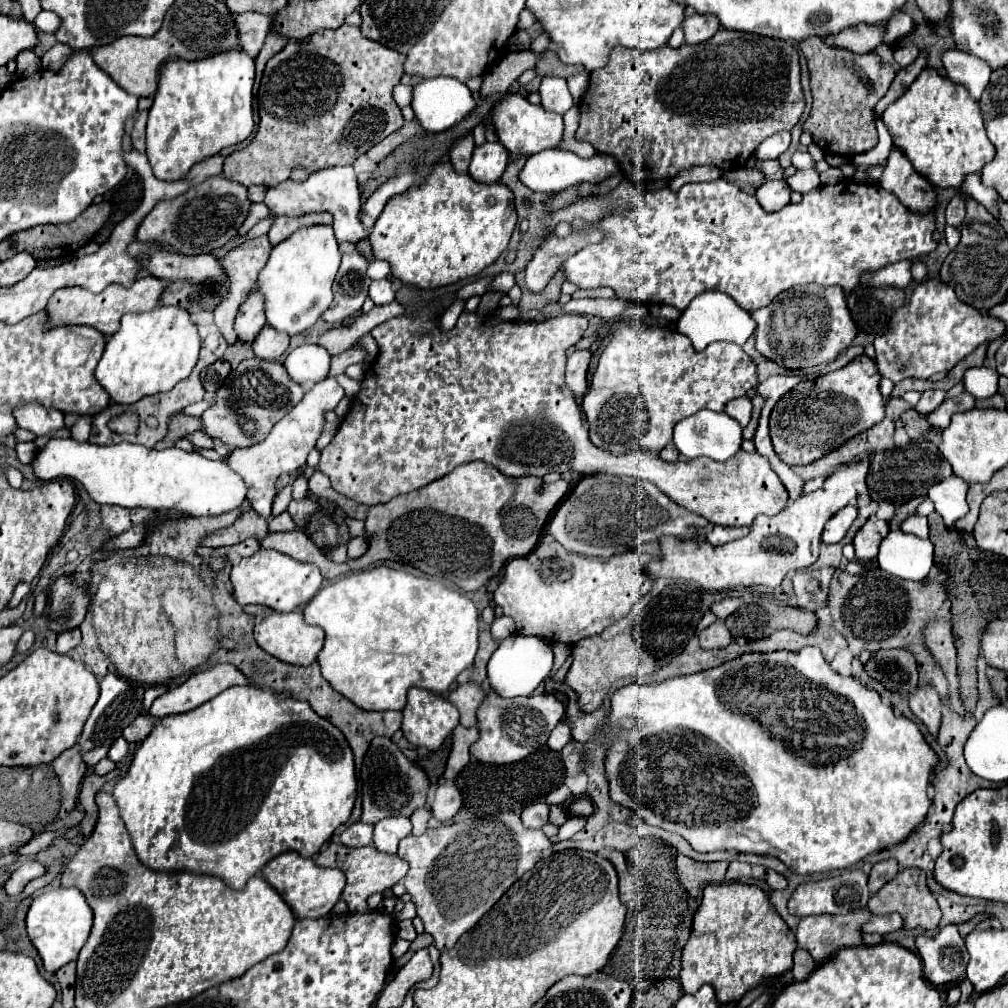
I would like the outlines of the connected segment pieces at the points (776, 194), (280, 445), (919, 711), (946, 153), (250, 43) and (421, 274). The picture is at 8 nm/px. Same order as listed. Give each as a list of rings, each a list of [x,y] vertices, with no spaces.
[[[767,179],[761,187],[757,187],[755,197],[759,201],[759,205],[765,211],[779,211],[783,209],[783,205],[787,205],[791,199],[791,189],[783,179]]]
[[[329,377],[319,381],[313,391],[305,393],[303,401],[299,405],[295,405],[295,409],[283,417],[275,429],[269,433],[269,437],[265,441],[261,441],[259,445],[253,447],[245,447],[245,449],[235,449],[225,461],[227,465],[243,477],[245,485],[247,485],[247,501],[251,503],[251,507],[261,515],[261,517],[271,517],[271,503],[273,497],[277,495],[275,489],[275,481],[283,475],[283,473],[295,473],[299,467],[305,465],[309,451],[315,447],[321,431],[323,431],[323,413],[329,409],[335,409],[337,403],[343,399],[345,391],[343,387],[337,383],[337,379]]]
[[[933,687],[919,689],[909,699],[909,707],[915,713],[915,717],[927,727],[927,731],[937,737],[939,725],[941,725],[941,699],[939,693]]]
[[[925,67],[919,73],[919,77],[907,87],[907,91],[883,111],[883,123],[887,125],[887,129],[893,137],[893,145],[899,145],[899,149],[903,149],[903,153],[907,153],[915,171],[925,175],[931,183],[935,183],[939,187],[959,187],[967,173],[981,171],[983,165],[995,157],[995,147],[989,141],[989,137],[985,135],[979,101],[971,97],[969,89],[951,81],[949,77],[939,75],[931,67]]]
[[[243,13],[243,15],[235,15],[235,25],[239,31],[239,45],[251,55],[257,57],[267,33],[271,31],[271,23],[273,19],[267,15],[259,15],[259,13]]]
[[[437,163],[421,185],[415,185],[387,201],[383,213],[369,233],[369,241],[375,259],[387,261],[391,265],[391,273],[405,285],[437,289],[473,277],[491,265],[507,249],[515,223],[517,213],[509,187],[503,183],[477,183],[469,173],[455,173],[451,163]]]

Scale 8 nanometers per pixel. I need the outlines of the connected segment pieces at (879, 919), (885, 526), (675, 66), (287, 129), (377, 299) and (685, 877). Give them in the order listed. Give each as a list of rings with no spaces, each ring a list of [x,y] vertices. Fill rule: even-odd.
[[[891,913],[891,915],[873,915],[871,921],[863,927],[865,933],[879,933],[879,935],[887,935],[893,931],[903,929],[903,917],[899,913]]]
[[[875,515],[869,517],[869,519],[865,521],[865,525],[863,525],[863,527],[855,533],[855,537],[853,537],[853,547],[855,547],[857,559],[867,561],[867,559],[877,557],[881,539],[883,539],[887,533],[889,533],[889,523],[887,523],[887,521],[881,521],[881,519],[877,519]]]
[[[719,29],[713,39],[699,43],[699,45],[681,45],[679,49],[671,49],[669,45],[651,49],[651,51],[629,51],[623,47],[615,47],[611,53],[609,63],[603,69],[597,69],[589,77],[589,87],[587,93],[579,101],[579,129],[577,129],[577,139],[591,143],[597,153],[605,153],[615,157],[615,161],[623,167],[625,175],[634,183],[641,184],[649,179],[673,179],[679,171],[691,169],[697,165],[713,165],[721,171],[729,169],[741,169],[747,165],[749,157],[755,153],[759,143],[779,131],[789,131],[797,125],[801,113],[805,109],[805,99],[799,83],[799,53],[797,49],[781,39],[771,39],[771,37],[755,37],[749,33],[727,33],[727,29]]]
[[[341,25],[335,31],[319,31],[307,41],[289,41],[283,51],[267,61],[257,101],[259,101],[259,129],[255,139],[245,149],[233,151],[225,157],[223,175],[245,187],[265,185],[275,187],[289,179],[291,169],[303,167],[307,173],[319,169],[353,165],[353,161],[365,155],[373,145],[381,143],[387,135],[401,129],[403,115],[399,105],[393,101],[393,87],[401,81],[405,55],[371,41],[361,35],[361,27]]]
[[[379,279],[373,281],[369,287],[369,297],[373,299],[375,305],[387,305],[395,299],[395,293],[391,289],[391,281],[389,279]]]
[[[677,855],[675,859],[675,867],[679,873],[679,881],[681,885],[687,889],[687,893],[691,897],[699,897],[703,887],[719,881],[723,883],[725,877],[725,869],[729,863],[725,861],[715,861],[715,863],[697,863],[685,855]]]

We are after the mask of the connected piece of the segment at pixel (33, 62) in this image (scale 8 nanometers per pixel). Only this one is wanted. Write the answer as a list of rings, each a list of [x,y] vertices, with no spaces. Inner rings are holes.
[[[23,51],[17,57],[17,75],[19,77],[31,77],[41,69],[41,59],[33,51]]]

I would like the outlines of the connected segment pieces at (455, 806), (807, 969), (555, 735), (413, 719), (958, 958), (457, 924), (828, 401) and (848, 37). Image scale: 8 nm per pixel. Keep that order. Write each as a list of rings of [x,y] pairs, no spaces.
[[[453,783],[441,785],[441,787],[437,787],[437,791],[435,791],[435,799],[433,799],[433,803],[431,803],[431,813],[433,813],[439,821],[447,823],[447,821],[451,821],[451,819],[455,817],[455,813],[461,809],[461,801],[463,801],[461,791],[459,791]]]
[[[797,949],[795,951],[795,965],[793,965],[793,977],[795,981],[805,981],[817,967],[817,961],[811,957],[811,953],[807,953],[805,949]]]
[[[561,721],[561,723],[553,729],[553,733],[549,735],[547,745],[549,745],[553,751],[561,751],[561,749],[567,745],[567,741],[571,741],[571,727],[569,727],[565,721]]]
[[[409,689],[403,709],[403,735],[415,747],[435,751],[459,725],[459,711],[437,693],[425,689]]]
[[[945,925],[935,937],[917,935],[915,945],[923,961],[923,975],[931,985],[953,985],[965,979],[967,949],[957,925]]]
[[[507,811],[427,829],[419,837],[407,835],[401,839],[397,855],[409,863],[403,885],[417,907],[425,933],[433,935],[439,951],[447,951],[523,873],[535,867],[547,849],[551,849],[551,841],[543,831],[527,829],[519,815]]]
[[[859,355],[839,371],[795,385],[775,403],[769,417],[769,433],[777,457],[791,467],[809,465],[883,421],[885,399],[879,393],[879,381],[877,365],[867,355]]]
[[[861,23],[861,25],[855,25],[855,27],[843,29],[837,35],[829,35],[827,43],[847,47],[847,49],[851,49],[855,53],[865,53],[865,51],[873,51],[877,45],[883,43],[885,31],[887,31],[885,23],[883,25]]]

